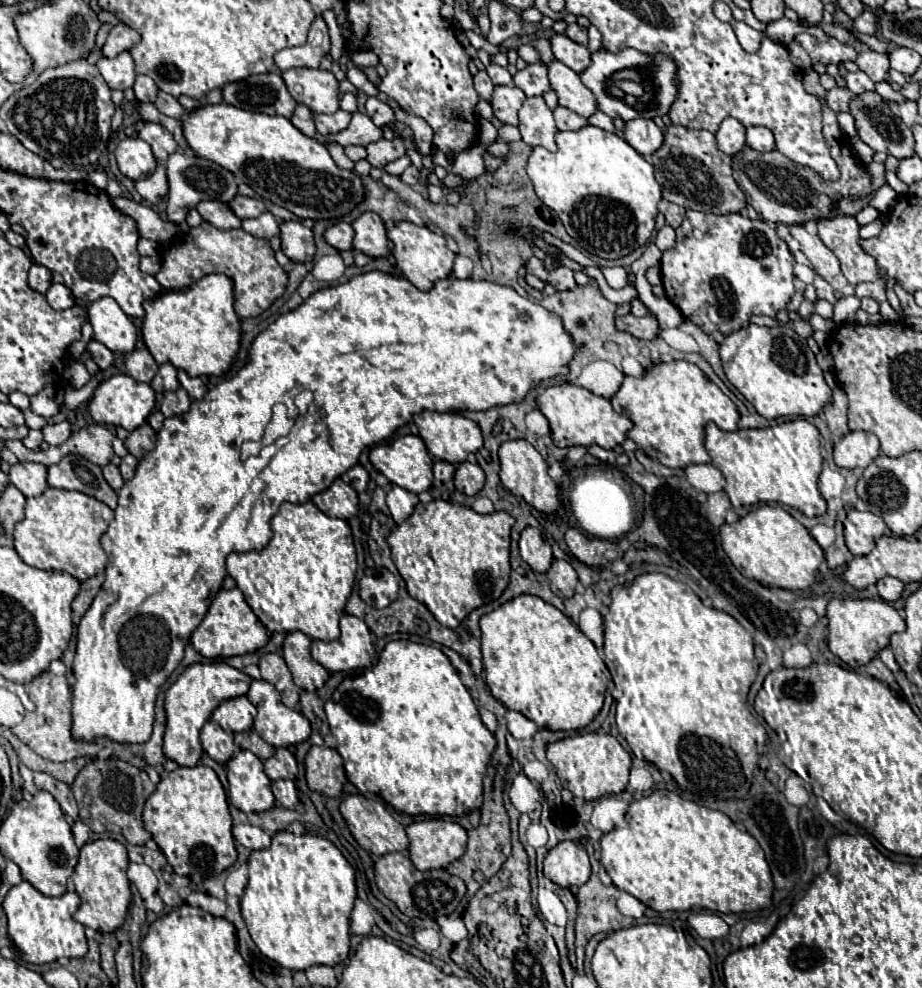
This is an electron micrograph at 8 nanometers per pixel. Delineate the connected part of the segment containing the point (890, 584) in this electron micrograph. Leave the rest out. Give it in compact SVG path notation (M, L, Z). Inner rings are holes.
M884 577L876 583L878 591L880 591L880 597L884 601L898 601L902 591L904 591L904 583L900 579L894 579L894 577Z

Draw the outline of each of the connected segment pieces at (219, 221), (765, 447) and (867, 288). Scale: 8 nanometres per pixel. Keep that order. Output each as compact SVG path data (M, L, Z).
M202 201L198 205L198 213L204 221L218 229L240 229L242 221L232 213L232 209L222 201Z
M806 419L784 421L766 429L738 429L732 433L708 423L706 451L712 457L712 465L722 471L726 493L736 509L774 501L794 507L806 517L826 513L826 501L818 491L818 475L822 471L820 433Z
M874 281L874 283L858 283L856 285L856 297L872 297L876 301L886 301L886 291L884 291L884 283Z

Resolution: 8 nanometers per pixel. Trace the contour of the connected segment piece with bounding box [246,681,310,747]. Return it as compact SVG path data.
M252 681L246 697L258 709L254 729L270 745L288 747L298 745L310 737L308 719L300 711L288 709L280 701L276 687L268 681Z

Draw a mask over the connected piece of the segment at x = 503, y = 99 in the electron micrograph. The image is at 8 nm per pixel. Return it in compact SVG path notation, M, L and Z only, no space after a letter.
M498 85L492 95L492 109L500 123L518 125L518 109L526 99L524 91L516 85Z

